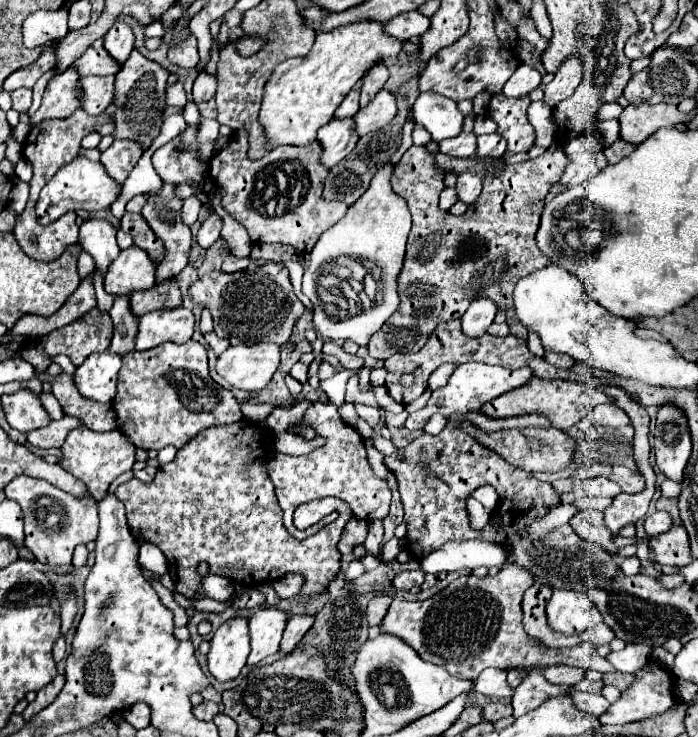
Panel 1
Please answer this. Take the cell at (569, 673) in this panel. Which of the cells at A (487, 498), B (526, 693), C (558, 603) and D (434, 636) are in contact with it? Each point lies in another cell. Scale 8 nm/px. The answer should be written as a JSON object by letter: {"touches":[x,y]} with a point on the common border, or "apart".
{"A":"apart","B":{"touches":[552,682]},"C":"apart","D":{"touches":[567,664]}}

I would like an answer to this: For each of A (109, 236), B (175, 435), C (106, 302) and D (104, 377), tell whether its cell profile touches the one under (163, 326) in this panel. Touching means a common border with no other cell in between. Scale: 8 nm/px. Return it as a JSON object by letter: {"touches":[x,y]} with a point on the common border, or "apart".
{"A":"apart","B":{"touches":[163,343]},"C":"apart","D":"apart"}

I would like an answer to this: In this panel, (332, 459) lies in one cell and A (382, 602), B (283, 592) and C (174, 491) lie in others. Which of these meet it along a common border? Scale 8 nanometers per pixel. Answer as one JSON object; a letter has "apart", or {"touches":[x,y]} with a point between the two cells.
{"A":"apart","B":"apart","C":{"touches":[282,510]}}

